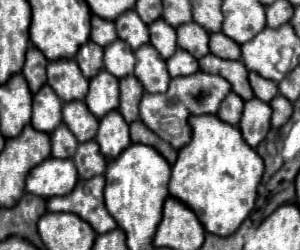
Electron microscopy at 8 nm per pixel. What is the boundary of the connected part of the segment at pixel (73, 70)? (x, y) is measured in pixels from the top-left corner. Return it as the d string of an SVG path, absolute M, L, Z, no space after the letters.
M72 58L52 60L48 64L48 84L64 102L84 100L88 92L88 78L84 78L80 66Z

